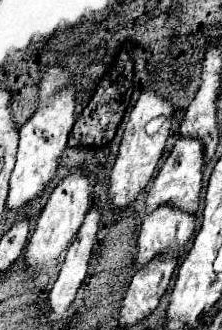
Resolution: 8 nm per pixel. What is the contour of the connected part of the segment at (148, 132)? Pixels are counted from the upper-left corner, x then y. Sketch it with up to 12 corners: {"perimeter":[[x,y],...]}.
{"perimeter":[[142,91],[110,173],[112,209],[132,205],[162,157],[172,105]]}

